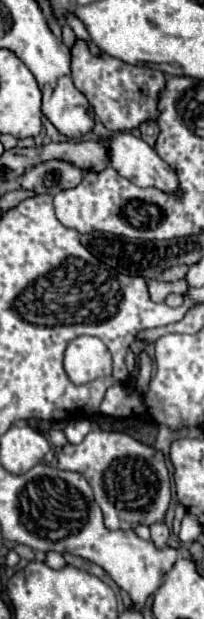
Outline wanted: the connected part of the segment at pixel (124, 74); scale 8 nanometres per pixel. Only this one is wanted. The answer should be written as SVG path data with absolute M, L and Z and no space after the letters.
M76 39L72 45L72 79L94 109L94 115L110 131L132 131L144 121L158 119L160 93L166 89L166 75L146 65L128 65L108 53L92 55L88 41Z

